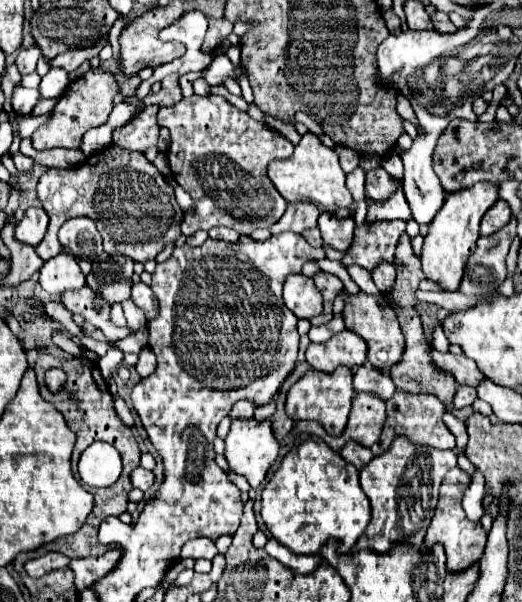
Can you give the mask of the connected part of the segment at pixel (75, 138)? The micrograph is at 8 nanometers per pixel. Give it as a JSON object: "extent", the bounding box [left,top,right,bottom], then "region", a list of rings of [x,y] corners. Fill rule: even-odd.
{"extent":[34,68,120,150],"region":[[[92,68],[82,78],[72,82],[68,90],[62,94],[60,102],[54,108],[54,114],[48,124],[40,126],[34,134],[34,148],[36,150],[50,150],[50,148],[78,148],[84,132],[96,128],[108,120],[112,110],[112,100],[120,91],[120,85],[110,72],[102,72],[100,68]]]}

